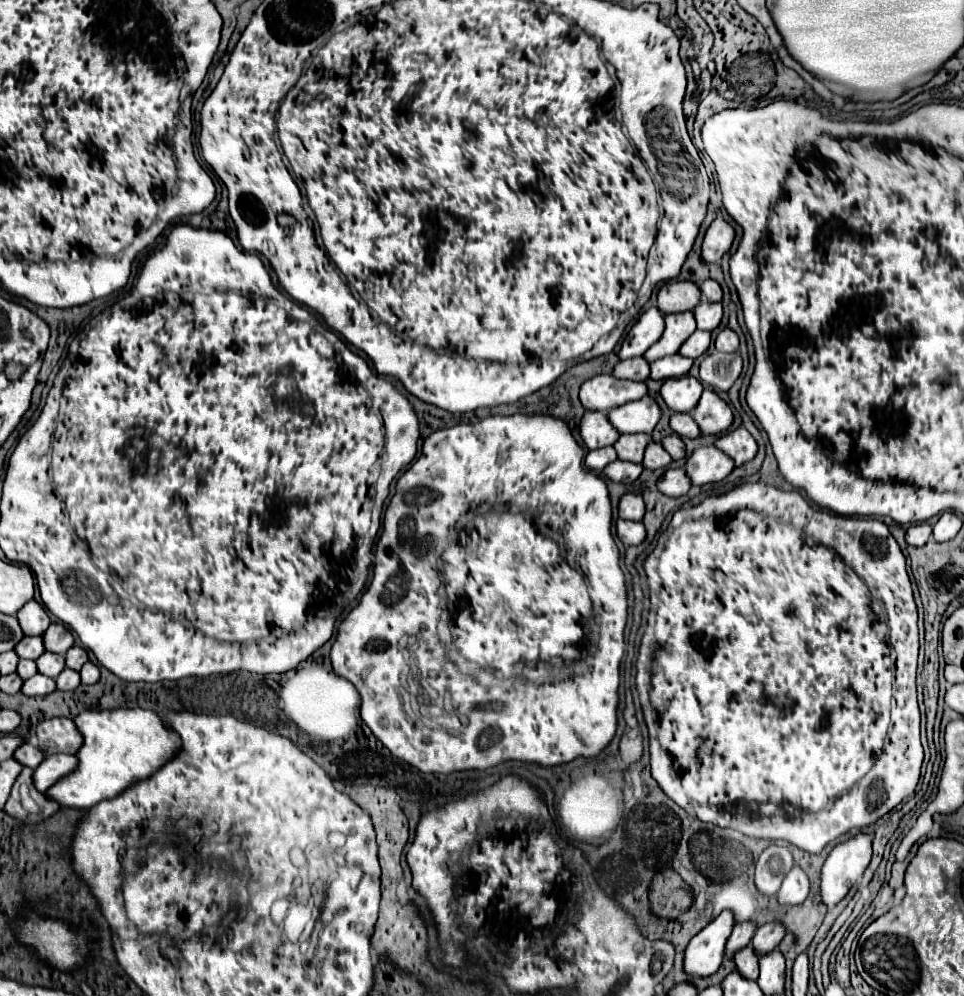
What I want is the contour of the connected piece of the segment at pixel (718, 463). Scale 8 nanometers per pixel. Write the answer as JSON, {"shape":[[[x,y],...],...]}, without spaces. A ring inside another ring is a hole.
{"shape":[[[713,446],[695,448],[685,462],[685,474],[695,486],[701,486],[707,482],[719,482],[725,476],[729,476],[733,468],[735,468],[733,460],[727,454],[721,454],[721,450]]]}

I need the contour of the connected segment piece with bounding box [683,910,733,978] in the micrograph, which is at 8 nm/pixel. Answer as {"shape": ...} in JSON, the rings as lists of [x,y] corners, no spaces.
{"shape":[[[729,910],[721,912],[713,922],[709,922],[699,934],[695,934],[685,948],[683,970],[689,976],[711,976],[723,962],[725,942],[733,930],[733,914]]]}

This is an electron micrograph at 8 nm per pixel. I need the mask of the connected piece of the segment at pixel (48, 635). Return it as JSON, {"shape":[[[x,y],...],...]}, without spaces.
{"shape":[[[51,624],[43,632],[41,638],[43,638],[43,646],[47,652],[65,654],[65,650],[69,650],[69,646],[73,646],[73,636],[61,624]]]}

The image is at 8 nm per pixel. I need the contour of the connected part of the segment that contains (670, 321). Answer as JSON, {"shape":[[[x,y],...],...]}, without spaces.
{"shape":[[[679,312],[679,314],[665,314],[665,332],[663,336],[643,354],[643,358],[647,362],[653,362],[657,358],[675,354],[681,346],[681,342],[685,342],[685,338],[689,338],[689,334],[693,334],[697,330],[695,326],[695,318],[691,312]]]}

